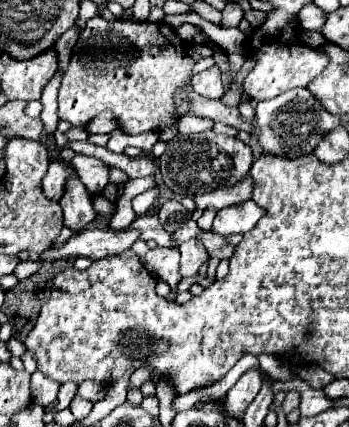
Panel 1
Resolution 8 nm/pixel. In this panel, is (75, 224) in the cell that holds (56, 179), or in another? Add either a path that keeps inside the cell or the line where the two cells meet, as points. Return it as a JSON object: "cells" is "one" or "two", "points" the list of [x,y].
{"cells":"two","points":[[59,202],[64,197],[64,192],[67,187],[67,179],[71,177],[72,174],[76,173]]}

